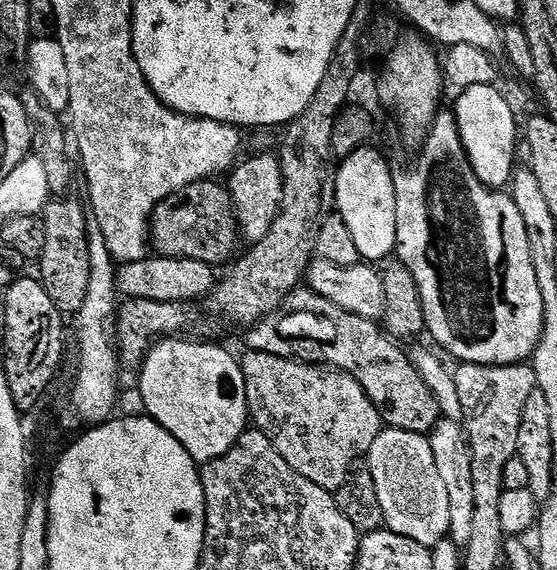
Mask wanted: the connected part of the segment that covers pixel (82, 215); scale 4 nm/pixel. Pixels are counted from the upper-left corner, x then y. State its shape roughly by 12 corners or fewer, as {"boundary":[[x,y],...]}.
{"boundary":[[76,202],[42,211],[38,277],[65,316],[90,288],[89,215]]}

